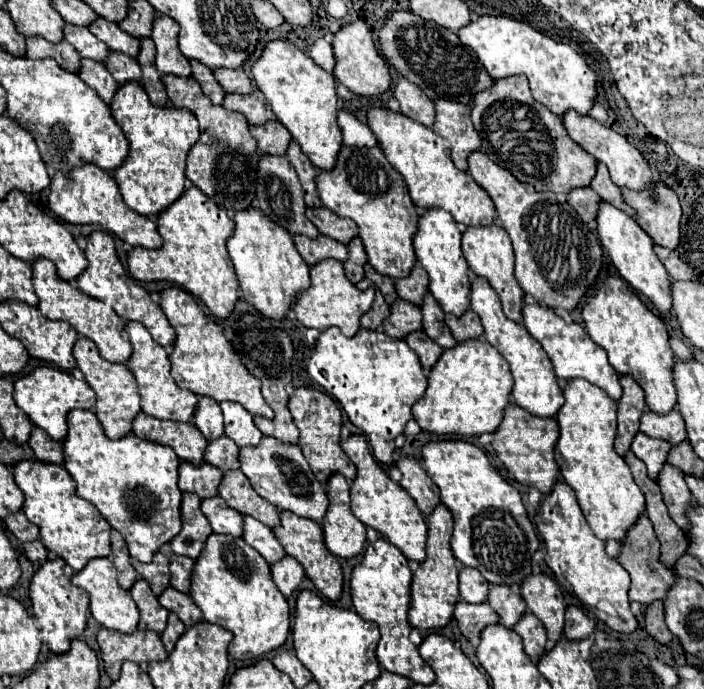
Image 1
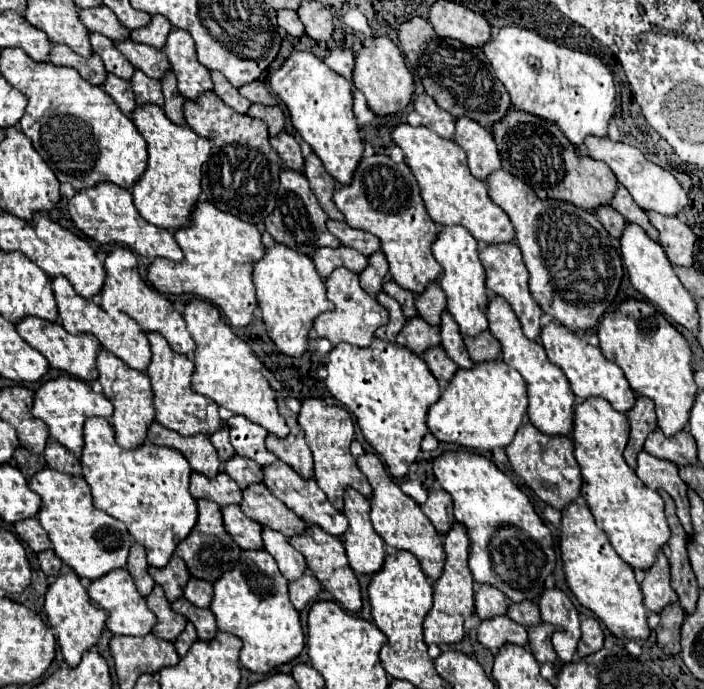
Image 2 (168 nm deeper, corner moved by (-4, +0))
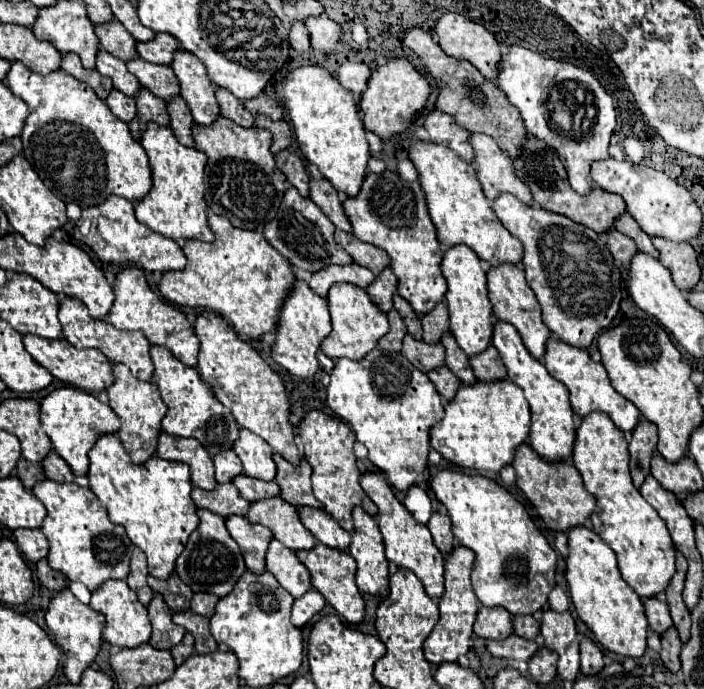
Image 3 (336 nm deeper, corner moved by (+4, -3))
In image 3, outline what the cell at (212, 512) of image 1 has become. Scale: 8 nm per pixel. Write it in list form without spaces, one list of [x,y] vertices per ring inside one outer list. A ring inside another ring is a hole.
[[[231,515],[229,519],[225,519],[225,525],[227,525],[229,535],[241,547],[245,565],[255,573],[263,573],[265,571],[267,543],[273,537],[271,531],[267,527],[253,525],[245,517],[239,517],[239,515]]]

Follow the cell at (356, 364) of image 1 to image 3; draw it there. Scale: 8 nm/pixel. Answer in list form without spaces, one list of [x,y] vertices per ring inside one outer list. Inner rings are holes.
[[[373,349],[359,361],[335,359],[331,383],[327,387],[327,405],[345,421],[355,433],[355,439],[369,449],[369,461],[387,475],[387,481],[397,491],[407,491],[427,467],[429,453],[429,427],[443,417],[443,403],[437,389],[425,373],[415,369],[401,353],[389,355],[387,351]]]

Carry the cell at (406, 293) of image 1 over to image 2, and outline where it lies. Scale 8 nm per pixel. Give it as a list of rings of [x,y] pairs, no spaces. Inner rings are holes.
[[[433,282],[425,288],[425,292],[421,296],[417,296],[415,304],[417,304],[419,316],[423,320],[427,320],[427,324],[439,326],[441,324],[441,314],[447,310],[447,296],[441,290],[441,286],[437,282]]]

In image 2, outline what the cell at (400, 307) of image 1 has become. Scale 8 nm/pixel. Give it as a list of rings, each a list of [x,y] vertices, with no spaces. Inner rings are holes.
[[[417,316],[407,320],[405,328],[397,336],[397,344],[421,356],[425,350],[441,346],[441,334],[439,334],[439,328],[429,326],[425,320],[421,320],[421,316]]]

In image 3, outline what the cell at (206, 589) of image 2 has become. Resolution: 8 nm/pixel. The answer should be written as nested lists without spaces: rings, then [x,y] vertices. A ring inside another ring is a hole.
[[[195,593],[193,599],[191,599],[191,609],[195,613],[203,615],[203,617],[211,617],[217,601],[219,601],[217,595],[211,595],[211,593]]]

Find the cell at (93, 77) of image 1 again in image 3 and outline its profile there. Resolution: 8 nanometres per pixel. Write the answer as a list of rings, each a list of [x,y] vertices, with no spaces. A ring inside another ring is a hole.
[[[111,89],[109,97],[107,97],[107,105],[113,111],[113,115],[117,115],[125,123],[129,123],[135,117],[135,99],[123,95],[117,89]]]

